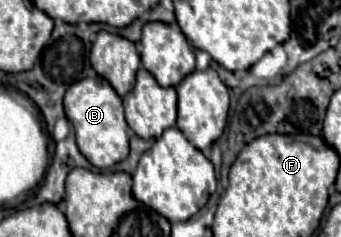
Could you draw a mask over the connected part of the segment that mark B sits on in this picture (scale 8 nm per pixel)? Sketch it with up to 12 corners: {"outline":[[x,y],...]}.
{"outline":[[102,77],[70,84],[66,117],[94,167],[128,155],[122,99]]}

